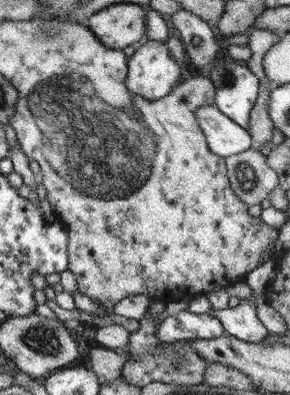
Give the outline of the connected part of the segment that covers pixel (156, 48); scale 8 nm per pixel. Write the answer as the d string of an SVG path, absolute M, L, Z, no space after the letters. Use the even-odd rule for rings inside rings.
M162 42L142 44L127 62L128 90L149 101L164 98L175 87L179 76L180 65Z

